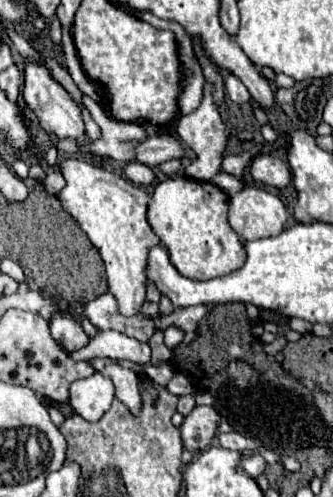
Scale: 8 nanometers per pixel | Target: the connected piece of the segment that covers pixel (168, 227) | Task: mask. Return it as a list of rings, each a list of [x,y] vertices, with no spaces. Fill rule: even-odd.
[[[175,176],[155,186],[147,208],[147,220],[153,232],[157,232],[159,242],[165,244],[181,276],[211,280],[213,276],[225,276],[225,272],[233,272],[233,268],[245,264],[245,248],[241,248],[241,238],[227,220],[227,206],[229,196],[213,182]]]

